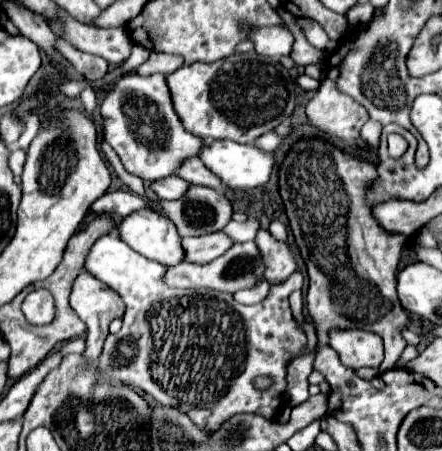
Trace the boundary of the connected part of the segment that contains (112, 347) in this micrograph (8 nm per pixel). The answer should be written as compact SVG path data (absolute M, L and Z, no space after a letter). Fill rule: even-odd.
M105 234L89 250L85 258L85 270L89 270L97 280L113 288L125 302L127 312L123 316L123 328L117 334L105 338L101 358L97 362L99 376L103 382L113 386L127 384L139 388L153 396L161 404L171 404L183 410L199 428L215 432L225 420L239 412L255 412L265 418L273 418L283 406L285 392L285 368L289 358L297 356L299 350L307 344L303 328L293 320L289 308L289 294L301 290L303 276L295 272L289 280L281 284L271 284L265 300L253 306L245 306L233 300L231 294L201 288L201 290L171 290L161 282L165 266L153 262L135 250L131 250L117 234ZM255 378L271 378L271 386L265 390L255 388Z

